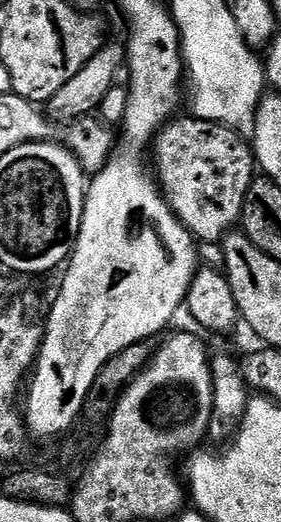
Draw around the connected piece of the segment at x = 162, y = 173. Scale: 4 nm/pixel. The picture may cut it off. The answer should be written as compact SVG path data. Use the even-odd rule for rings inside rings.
M187 114L184 120L179 119L175 118L164 124L153 141L154 175L157 177L163 199L196 241L222 241L223 237L240 223L247 191L257 175L255 153L244 137L232 128L226 128L224 124L214 124L191 114Z

